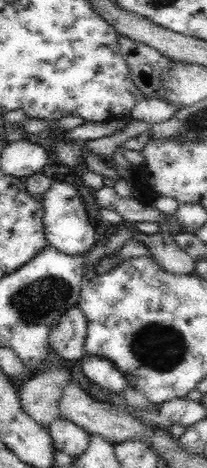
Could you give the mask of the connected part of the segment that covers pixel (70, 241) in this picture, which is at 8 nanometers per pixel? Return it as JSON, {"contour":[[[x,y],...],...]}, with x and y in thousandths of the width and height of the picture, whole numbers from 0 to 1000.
{"contour":[[[266,385],[208,415],[213,489],[237,526],[319,547],[406,547],[464,517],[464,491],[382,408],[333,387]]]}

